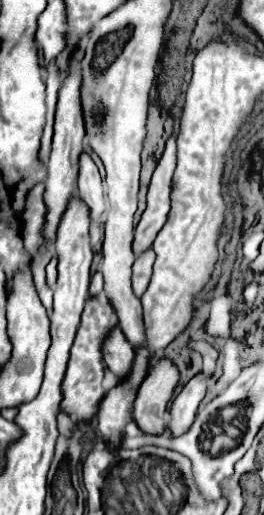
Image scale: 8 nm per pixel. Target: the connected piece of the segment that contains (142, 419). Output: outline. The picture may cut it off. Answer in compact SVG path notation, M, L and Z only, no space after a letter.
M152 359L148 377L134 401L134 421L146 435L164 435L164 413L178 383L178 369L168 359Z

